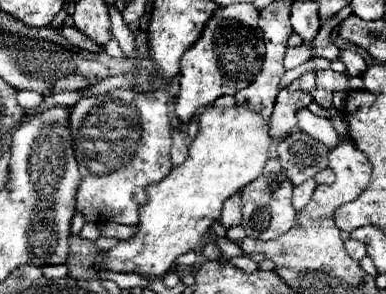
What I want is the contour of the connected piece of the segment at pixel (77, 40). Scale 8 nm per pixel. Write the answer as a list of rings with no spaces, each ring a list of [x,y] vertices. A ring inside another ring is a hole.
[[[62,27],[60,33],[78,49],[86,49],[86,51],[100,51],[100,47],[96,43],[92,43],[86,35],[82,35],[82,31],[78,31],[76,27]]]

